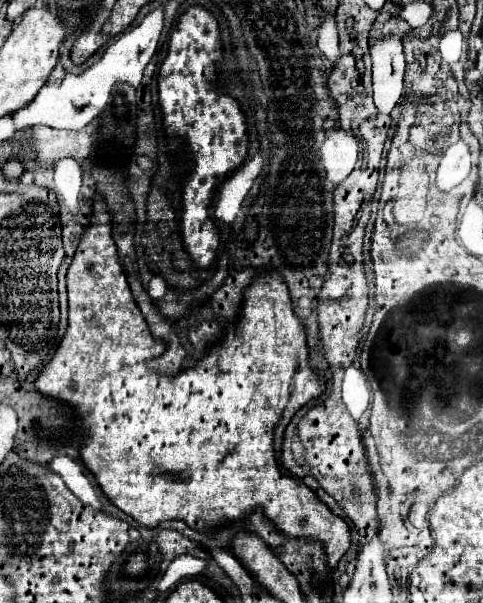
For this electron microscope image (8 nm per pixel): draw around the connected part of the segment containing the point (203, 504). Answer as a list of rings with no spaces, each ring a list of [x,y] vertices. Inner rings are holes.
[[[98,196],[92,224],[84,232],[68,268],[68,310],[68,332],[50,364],[40,372],[36,388],[76,408],[86,430],[86,444],[82,444],[80,456],[114,506],[142,526],[154,528],[164,520],[184,520],[190,528],[198,530],[244,518],[260,506],[288,536],[320,538],[326,544],[328,568],[336,568],[338,560],[350,548],[350,526],[332,514],[310,488],[298,486],[298,480],[280,464],[284,428],[298,408],[324,390],[324,382],[308,366],[304,328],[300,320],[294,318],[288,286],[280,274],[268,274],[250,284],[244,292],[238,324],[234,324],[234,328],[226,332],[226,340],[196,366],[196,406],[180,404],[180,400],[184,400],[180,398],[180,384],[162,380],[146,366],[148,360],[164,352],[164,342],[152,338],[130,294],[118,262],[116,244],[110,236],[110,216]],[[78,364],[86,364],[86,370],[78,370]]]

